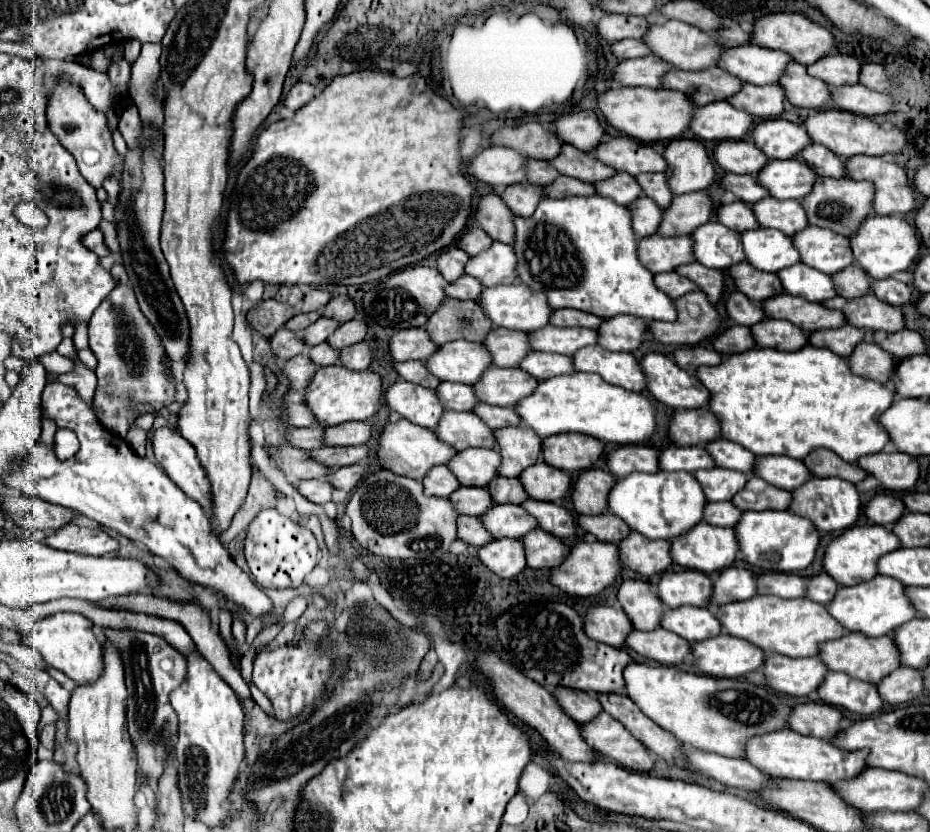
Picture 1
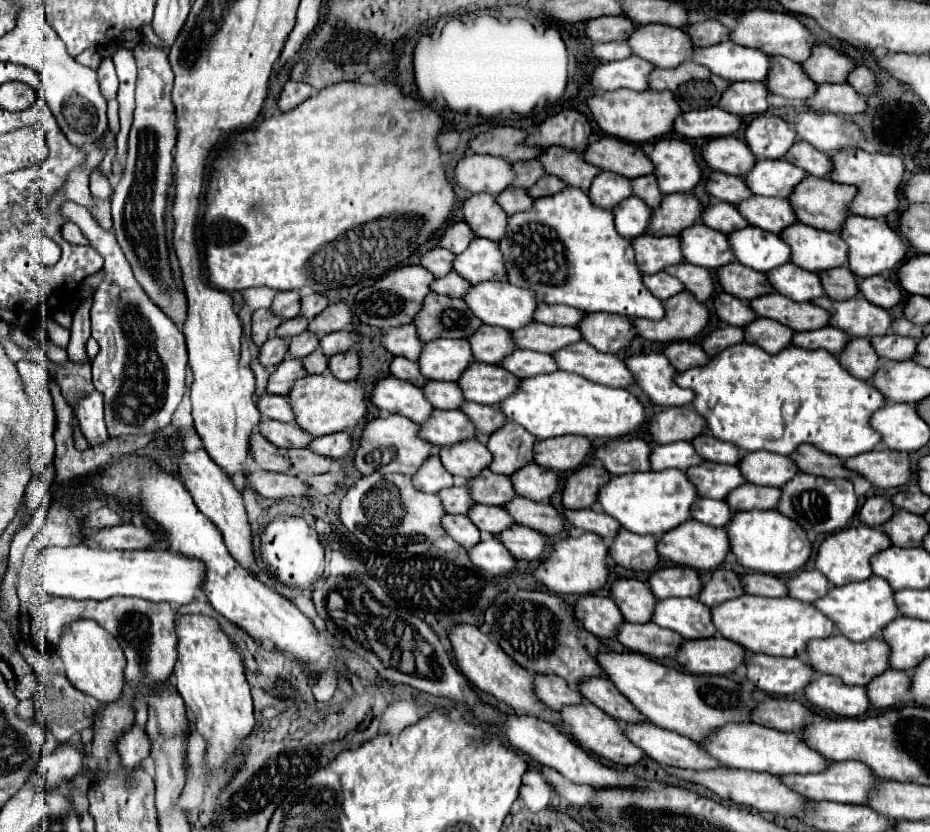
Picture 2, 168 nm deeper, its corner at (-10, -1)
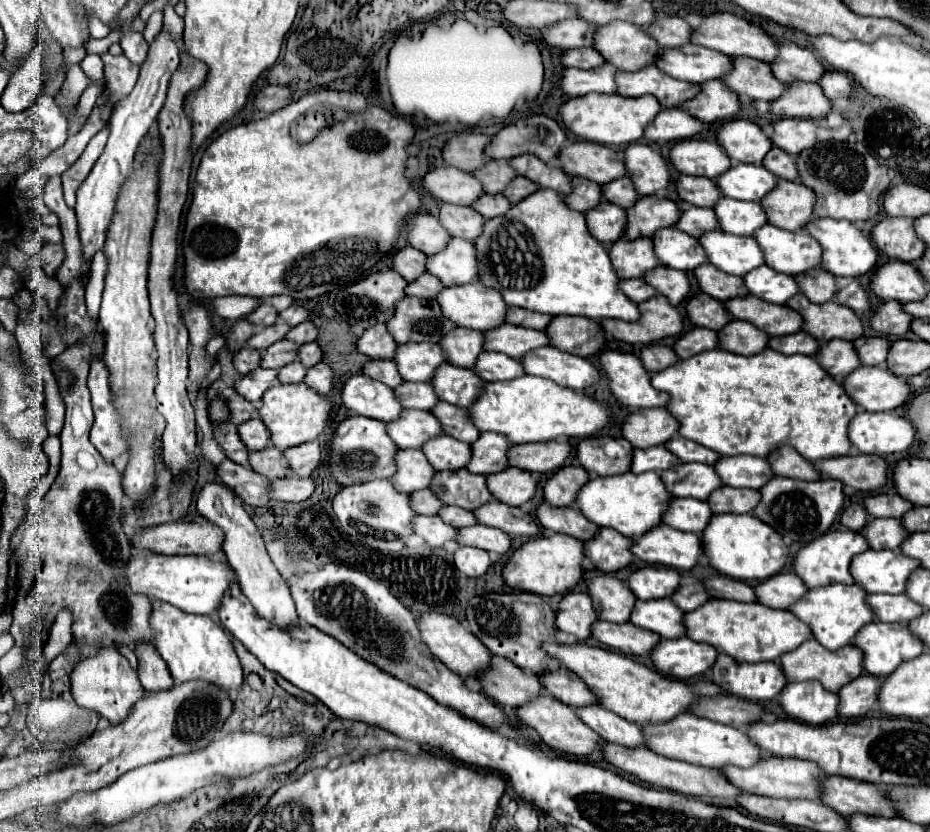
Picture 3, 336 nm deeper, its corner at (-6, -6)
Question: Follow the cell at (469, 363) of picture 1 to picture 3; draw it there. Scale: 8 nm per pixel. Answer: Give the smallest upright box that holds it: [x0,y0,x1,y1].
[393,343,447,381]

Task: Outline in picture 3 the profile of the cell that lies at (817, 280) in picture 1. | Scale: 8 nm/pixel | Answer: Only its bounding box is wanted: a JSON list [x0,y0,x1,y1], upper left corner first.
[743,265,799,305]

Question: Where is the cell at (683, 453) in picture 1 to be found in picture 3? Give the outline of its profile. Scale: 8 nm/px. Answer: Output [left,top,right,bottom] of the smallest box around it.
[631,445,679,473]

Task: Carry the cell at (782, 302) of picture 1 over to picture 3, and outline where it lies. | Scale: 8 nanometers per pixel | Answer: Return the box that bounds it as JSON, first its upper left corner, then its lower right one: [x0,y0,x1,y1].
[723,295,803,337]

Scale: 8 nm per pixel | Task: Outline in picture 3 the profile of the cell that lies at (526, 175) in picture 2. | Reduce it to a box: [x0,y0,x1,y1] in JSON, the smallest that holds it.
[471,159,515,195]

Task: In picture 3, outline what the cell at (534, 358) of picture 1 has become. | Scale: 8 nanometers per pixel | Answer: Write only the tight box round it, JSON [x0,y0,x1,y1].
[473,351,523,381]

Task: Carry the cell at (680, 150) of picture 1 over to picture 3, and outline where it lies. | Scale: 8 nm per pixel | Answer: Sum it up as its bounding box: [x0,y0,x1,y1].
[625,143,671,195]

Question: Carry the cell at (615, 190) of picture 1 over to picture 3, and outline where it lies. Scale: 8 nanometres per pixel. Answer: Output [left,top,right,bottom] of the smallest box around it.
[563,177,603,213]

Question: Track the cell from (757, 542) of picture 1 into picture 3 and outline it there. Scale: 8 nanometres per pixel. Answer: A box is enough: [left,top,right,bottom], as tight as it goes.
[701,515,787,581]

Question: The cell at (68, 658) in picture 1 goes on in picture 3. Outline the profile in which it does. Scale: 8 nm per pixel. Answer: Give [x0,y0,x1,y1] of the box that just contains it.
[71,649,145,725]

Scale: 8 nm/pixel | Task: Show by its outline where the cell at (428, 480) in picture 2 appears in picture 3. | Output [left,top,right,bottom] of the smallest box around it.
[391,449,435,493]

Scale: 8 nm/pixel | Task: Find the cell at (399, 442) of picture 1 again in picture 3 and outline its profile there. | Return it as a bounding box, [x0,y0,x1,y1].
[329,417,397,485]

